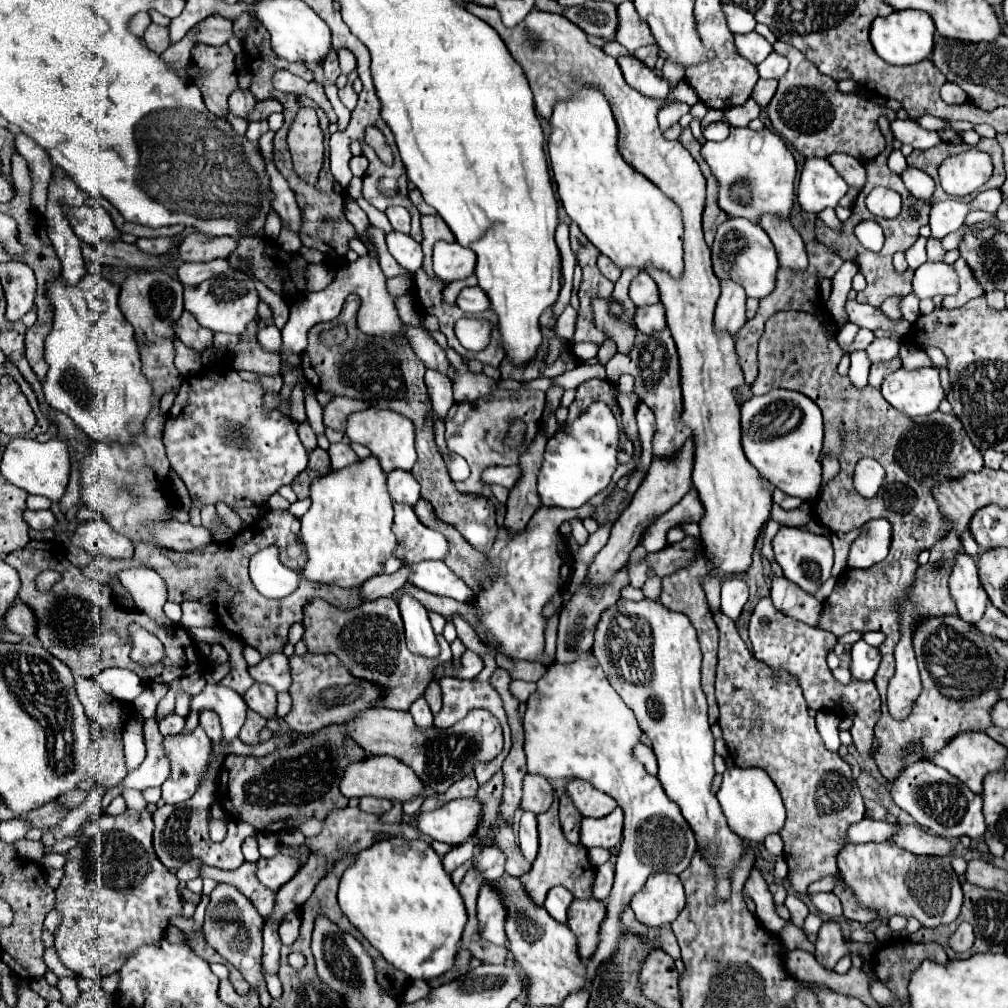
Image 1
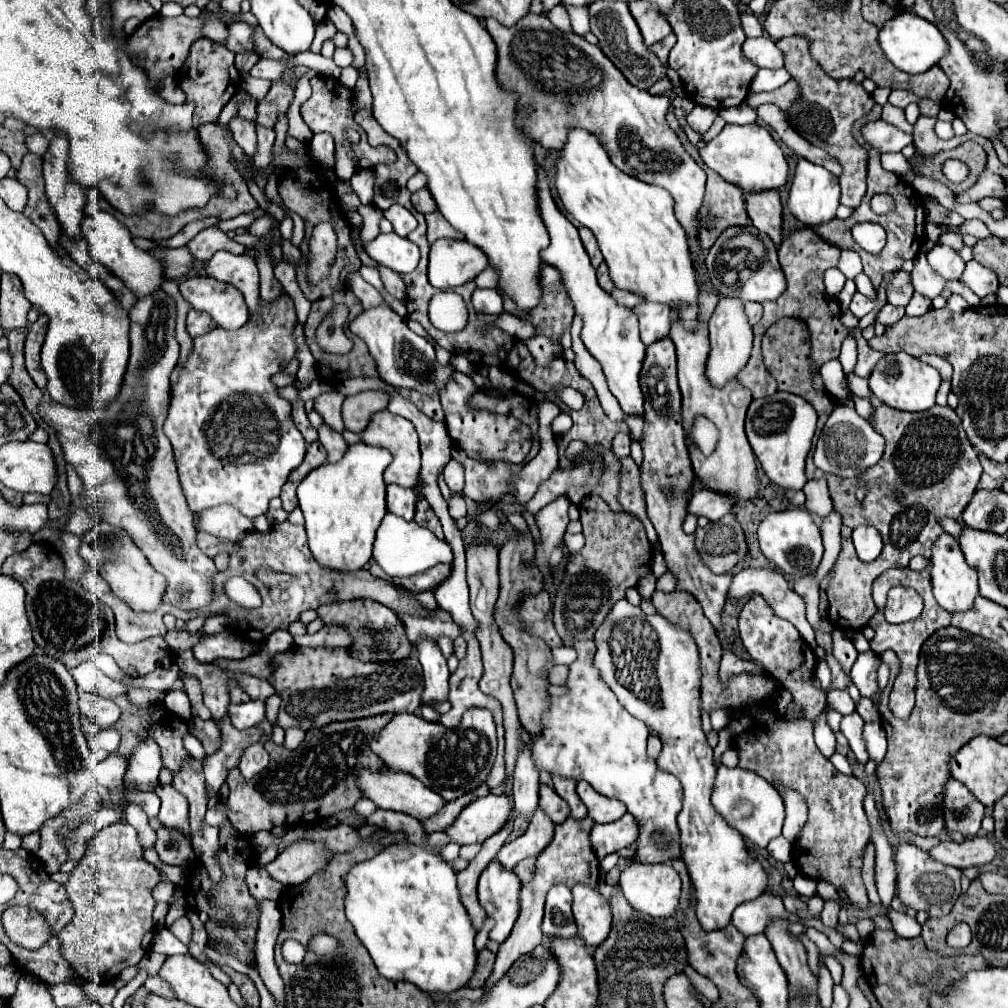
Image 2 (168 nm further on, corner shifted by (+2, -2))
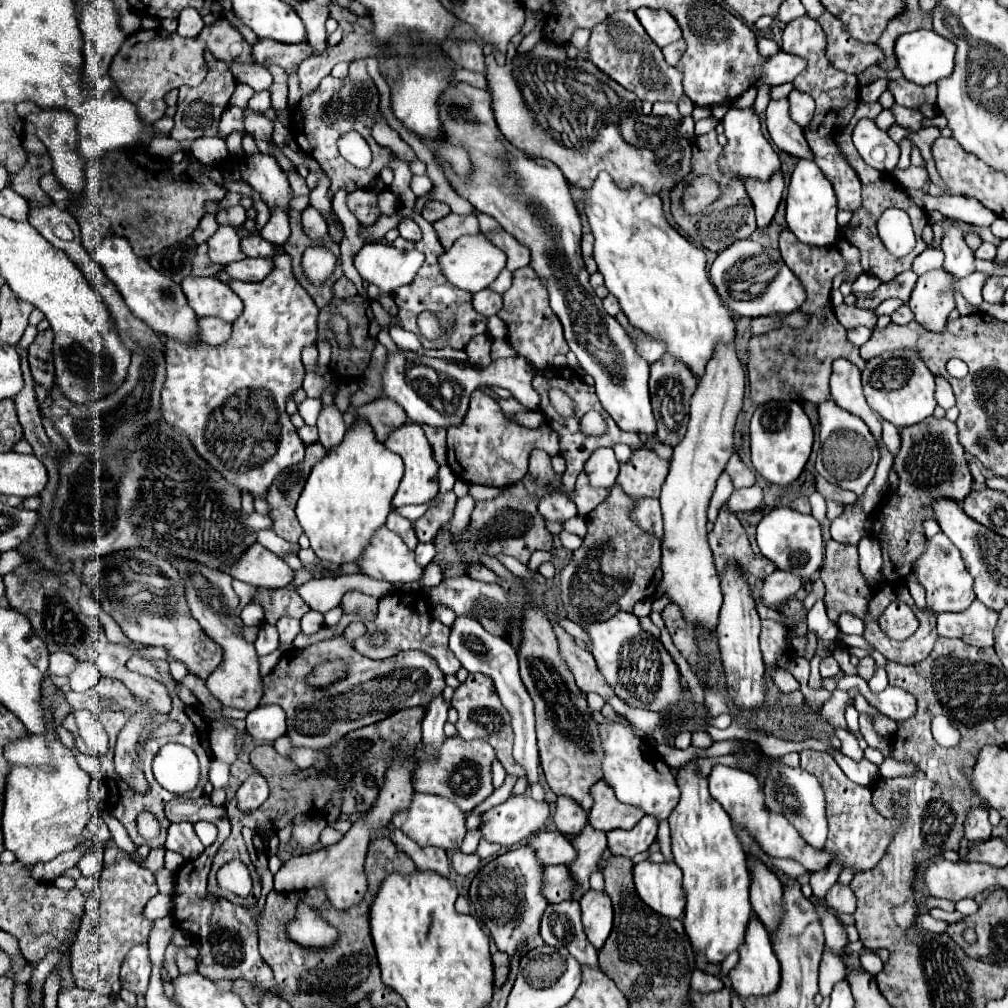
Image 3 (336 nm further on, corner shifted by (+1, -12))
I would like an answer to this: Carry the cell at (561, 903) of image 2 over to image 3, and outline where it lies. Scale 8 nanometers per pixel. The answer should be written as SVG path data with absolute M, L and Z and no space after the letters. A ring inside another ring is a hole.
M565 900L549 904L541 920L541 938L547 946L567 950L579 964L597 966L597 950L587 940L581 926L579 902Z

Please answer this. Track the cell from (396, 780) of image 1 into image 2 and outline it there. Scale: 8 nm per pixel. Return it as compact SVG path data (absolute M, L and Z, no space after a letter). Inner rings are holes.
M362 770L358 776L358 788L364 792L366 798L370 798L378 808L384 810L396 810L396 812L404 812L410 814L414 818L418 818L420 822L432 818L434 814L438 814L444 808L444 798L436 792L432 792L430 788L426 788L420 780L416 780L414 776L406 774L406 772L396 772L396 770L382 770L382 772L370 772L370 770Z

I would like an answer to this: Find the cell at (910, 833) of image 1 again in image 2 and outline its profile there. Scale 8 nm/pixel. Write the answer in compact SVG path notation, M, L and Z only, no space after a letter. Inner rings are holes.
M976 836L976 838L966 838L962 844L944 840L936 848L932 848L930 854L942 864L964 870L970 866L984 866L992 862L996 856L996 848L988 836Z

